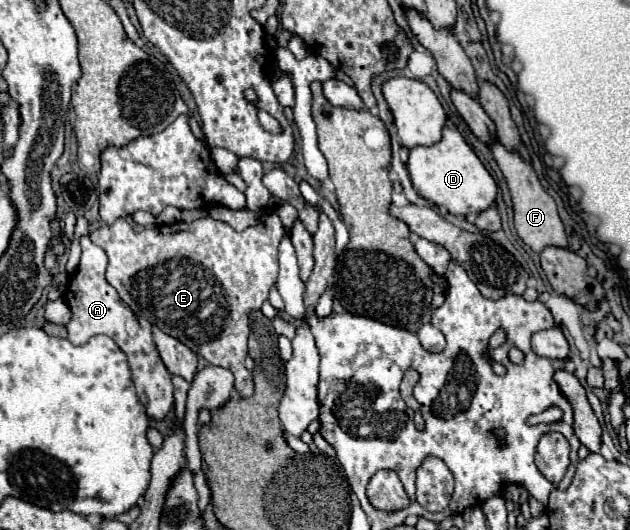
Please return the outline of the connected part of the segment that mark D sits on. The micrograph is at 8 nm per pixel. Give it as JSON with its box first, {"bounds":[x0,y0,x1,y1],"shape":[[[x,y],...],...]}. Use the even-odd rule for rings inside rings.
{"bounds":[406,124,496,216],"shape":[[[448,124],[442,130],[442,140],[434,146],[414,146],[408,154],[406,162],[410,182],[418,196],[426,198],[436,206],[444,206],[454,216],[478,214],[494,204],[496,200],[496,182],[474,154],[474,150],[466,144],[456,126]]]}

